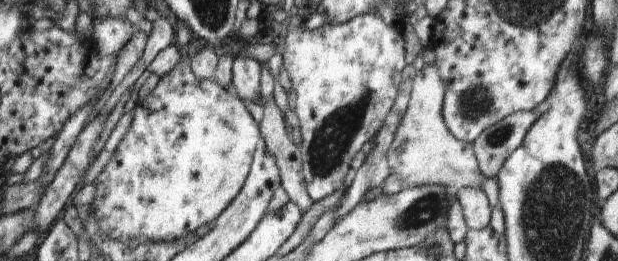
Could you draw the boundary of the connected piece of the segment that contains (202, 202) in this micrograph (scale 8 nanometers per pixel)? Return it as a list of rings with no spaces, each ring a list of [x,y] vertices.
[[[183,49],[179,63],[173,67],[173,70],[165,77],[161,78],[159,83],[155,85],[155,89],[151,91],[148,99],[143,99],[143,103],[137,104],[133,109],[133,124],[129,125],[127,133],[123,135],[121,143],[117,145],[117,151],[111,155],[109,163],[105,165],[105,169],[97,175],[95,183],[97,183],[96,197],[91,201],[91,209],[93,215],[96,215],[97,227],[103,231],[103,235],[107,235],[109,239],[121,241],[127,245],[139,245],[143,241],[161,241],[168,243],[173,239],[179,239],[188,233],[199,229],[205,223],[217,220],[218,216],[229,206],[229,203],[234,202],[241,187],[245,185],[247,175],[250,173],[251,163],[253,161],[255,147],[261,141],[261,131],[259,125],[253,119],[251,113],[245,107],[243,101],[235,95],[234,92],[229,92],[223,87],[217,85],[215,79],[197,79],[190,67],[189,49]]]

